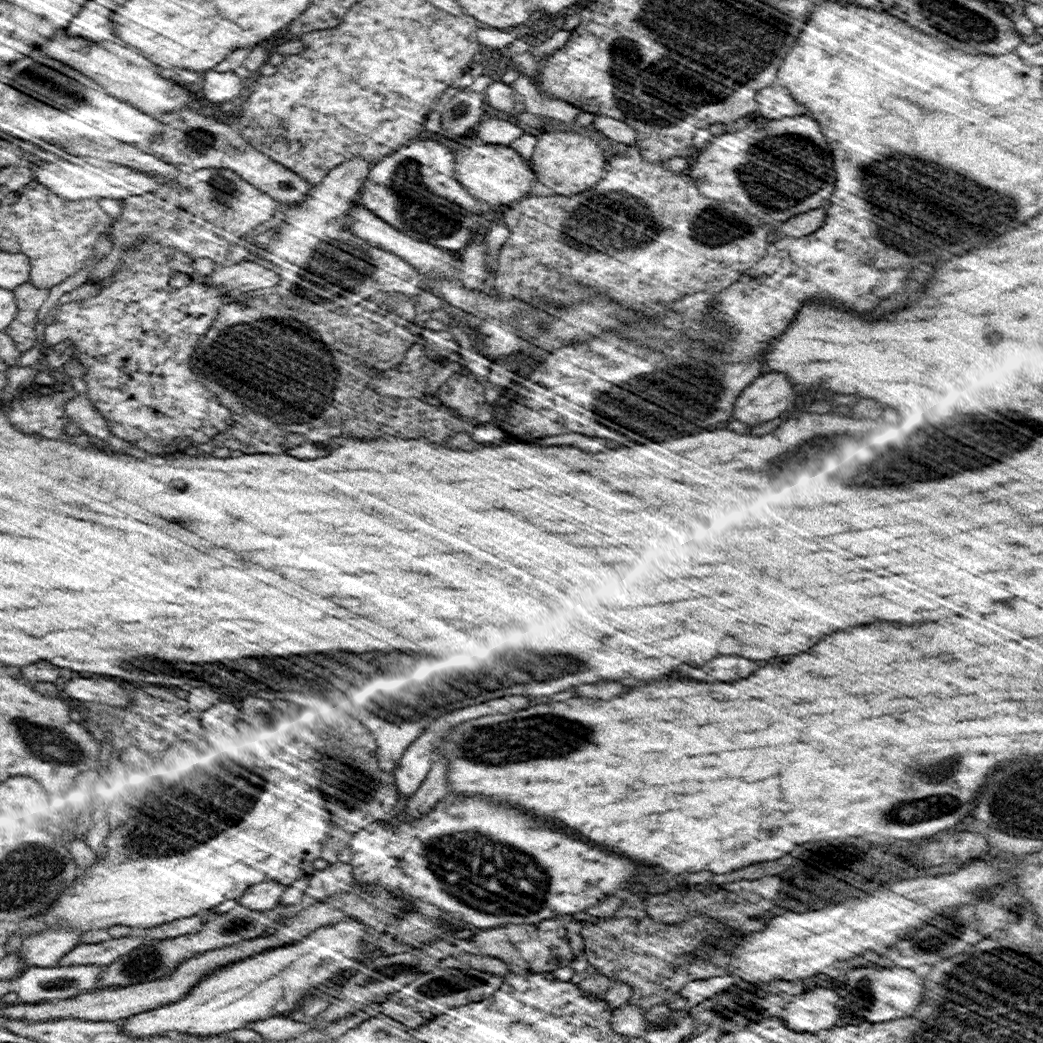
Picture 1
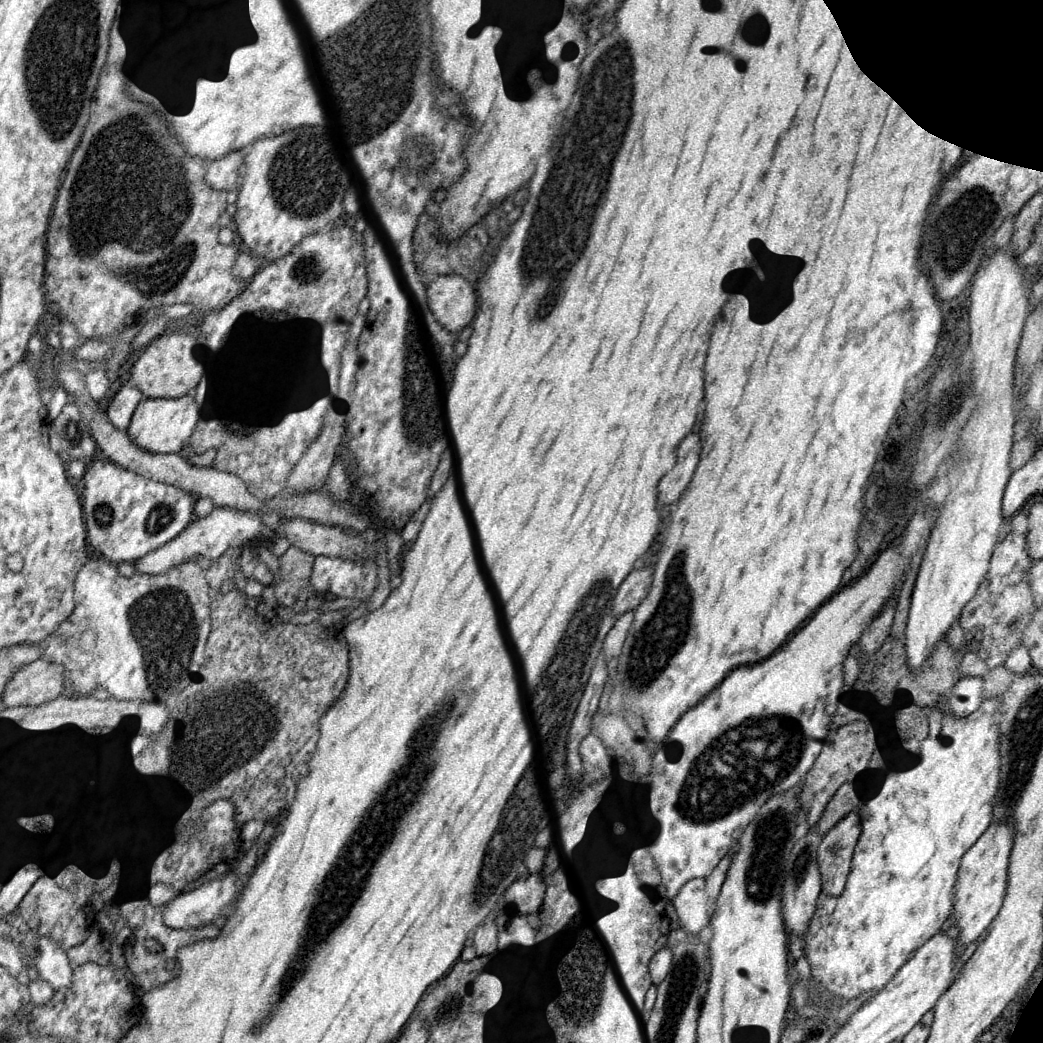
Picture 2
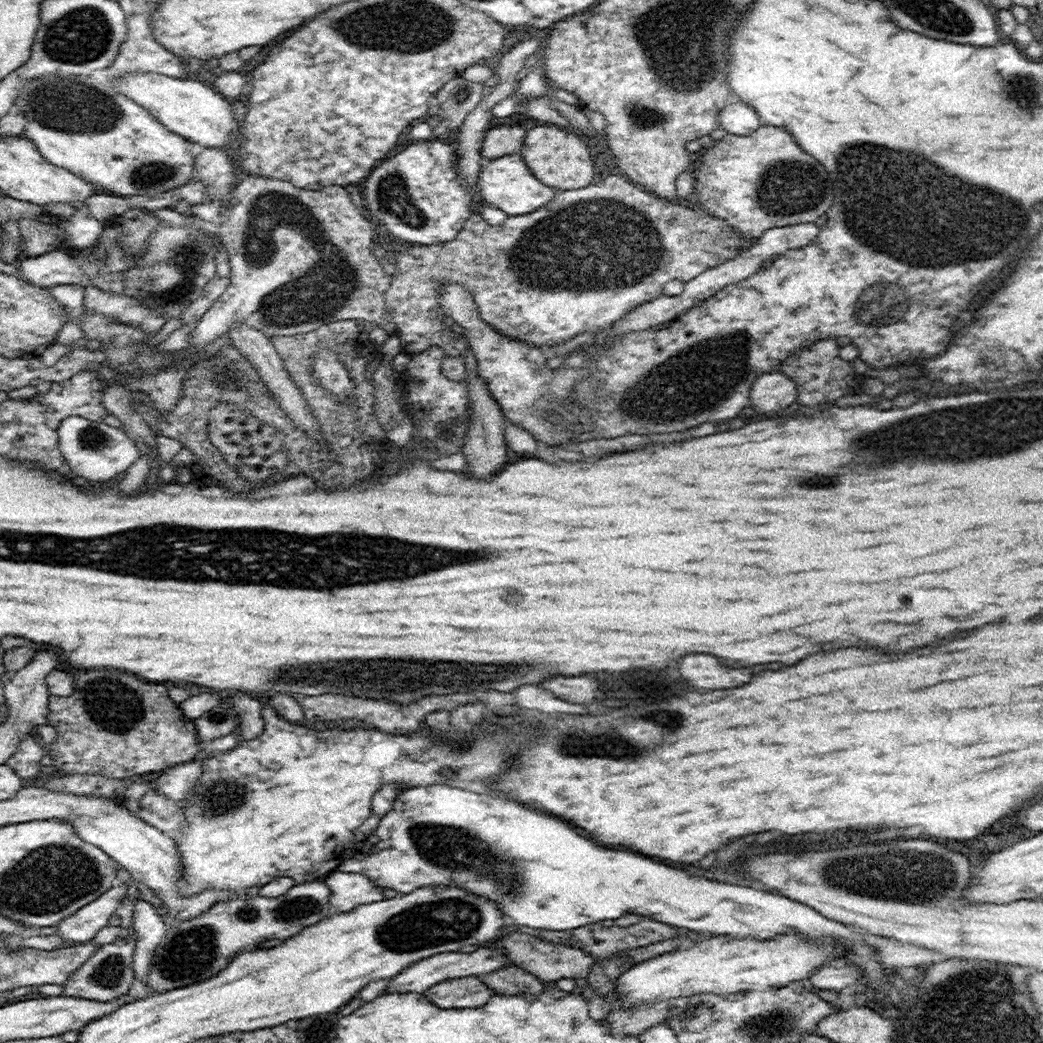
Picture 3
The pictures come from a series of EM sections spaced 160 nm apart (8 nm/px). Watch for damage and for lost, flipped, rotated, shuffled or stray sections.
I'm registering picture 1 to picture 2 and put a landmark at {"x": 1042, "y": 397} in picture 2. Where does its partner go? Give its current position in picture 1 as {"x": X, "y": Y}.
{"x": 941, "y": 957}

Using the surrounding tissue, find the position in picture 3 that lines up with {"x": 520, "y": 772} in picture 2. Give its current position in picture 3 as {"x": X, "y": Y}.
{"x": 355, "y": 652}

